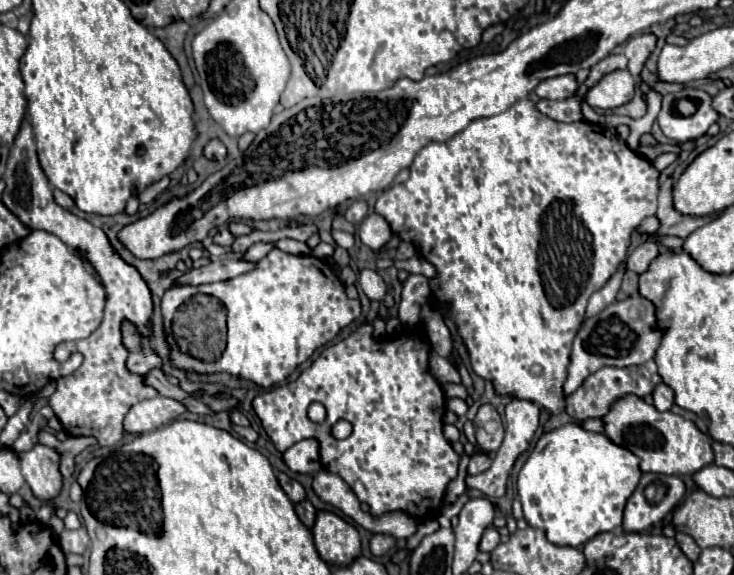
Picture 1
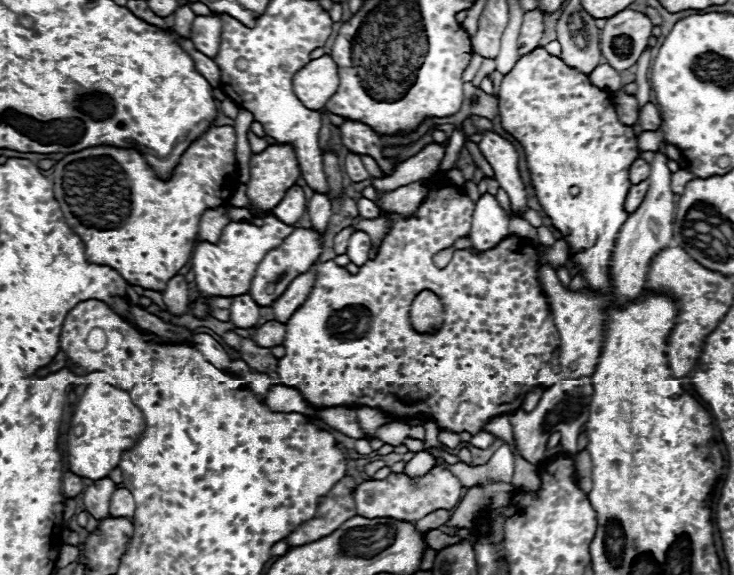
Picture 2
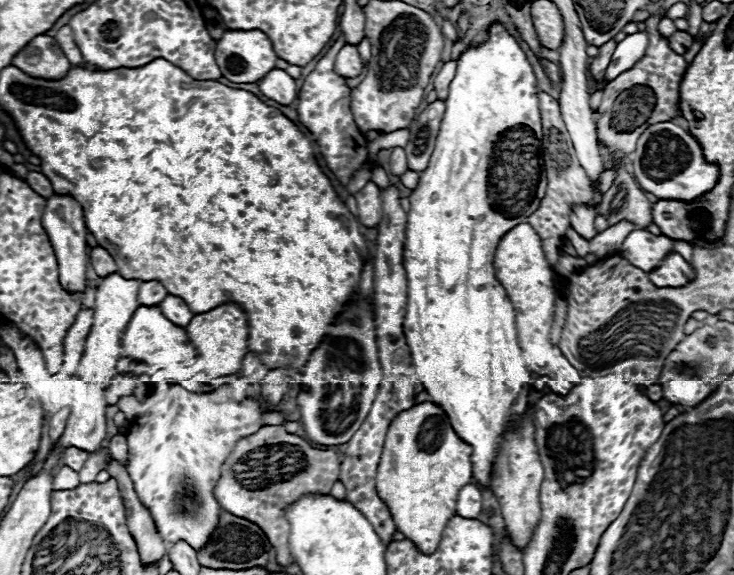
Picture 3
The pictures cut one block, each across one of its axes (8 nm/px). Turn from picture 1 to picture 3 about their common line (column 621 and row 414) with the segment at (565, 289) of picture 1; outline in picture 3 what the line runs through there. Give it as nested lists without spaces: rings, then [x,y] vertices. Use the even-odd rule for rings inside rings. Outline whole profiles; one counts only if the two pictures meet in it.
[[[176,384],[170,388],[162,402],[154,404],[148,412],[130,422],[126,430],[126,470],[134,482],[138,500],[150,510],[162,540],[170,544],[186,540],[186,544],[190,544],[196,552],[208,544],[210,536],[218,528],[218,520],[222,514],[222,508],[214,496],[214,488],[220,480],[220,468],[240,438],[252,436],[262,428],[262,414],[264,410],[256,398],[244,398],[236,402],[226,386],[206,394],[192,394]]]

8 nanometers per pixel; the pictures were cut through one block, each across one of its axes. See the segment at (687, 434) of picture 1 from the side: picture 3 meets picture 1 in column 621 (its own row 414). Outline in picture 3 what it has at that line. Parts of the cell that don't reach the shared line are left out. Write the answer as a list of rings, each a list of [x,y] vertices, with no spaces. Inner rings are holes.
[[[434,402],[400,412],[388,428],[376,470],[376,492],[388,506],[396,530],[414,540],[422,554],[430,554],[440,546],[442,532],[456,514],[458,492],[472,482],[470,456],[472,448],[456,436],[446,412]]]

